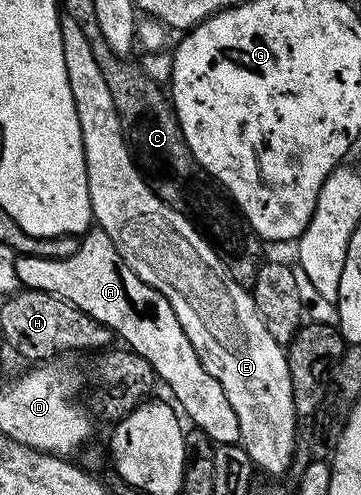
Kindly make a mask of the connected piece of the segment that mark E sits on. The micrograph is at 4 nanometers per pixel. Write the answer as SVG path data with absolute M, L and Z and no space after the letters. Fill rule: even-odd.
M63 17L62 39L64 40L64 68L68 68L68 88L72 88L72 100L76 104L76 116L80 120L80 132L82 133L82 143L84 144L84 160L86 161L86 171L88 172L90 212L97 229L108 232L108 236L112 240L112 244L116 244L116 252L120 252L124 264L128 264L128 268L132 268L132 272L136 272L136 276L140 276L140 280L144 280L152 288L156 288L156 292L160 292L166 297L168 304L172 304L172 312L176 312L176 320L180 320L180 328L184 328L184 332L188 336L192 348L198 354L200 364L204 364L208 376L212 376L218 381L220 388L224 388L224 396L228 396L228 404L232 404L232 412L236 412L236 420L240 424L240 445L248 452L248 456L254 461L255 467L261 473L262 470L266 474L284 473L289 468L290 461L294 458L294 437L298 434L298 422L300 422L300 415L294 410L292 380L288 372L288 360L286 359L285 349L274 339L272 332L268 332L268 328L264 328L264 320L256 308L253 293L243 283L238 282L231 276L224 268L224 264L220 264L216 252L212 252L210 243L206 241L205 237L200 233L199 227L191 219L187 218L185 214L176 212L169 204L158 199L158 195L155 194L154 189L146 181L142 171L138 169L134 161L134 155L131 154L129 146L126 145L126 138L122 135L120 116L116 116L116 104L112 104L112 92L108 92L108 84L104 80L104 72L100 72L100 64L96 64L96 56L92 56L92 44L88 44L88 36L84 36L82 26L76 24L76 20Z

